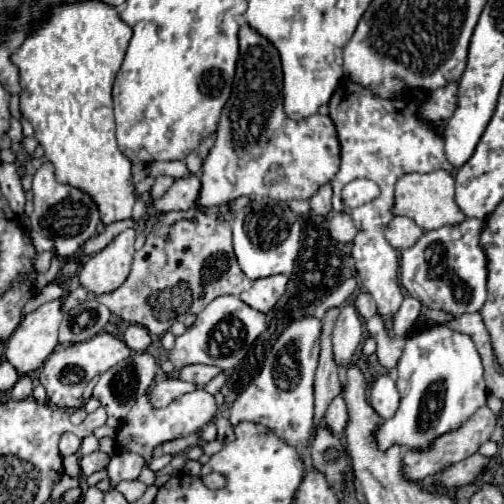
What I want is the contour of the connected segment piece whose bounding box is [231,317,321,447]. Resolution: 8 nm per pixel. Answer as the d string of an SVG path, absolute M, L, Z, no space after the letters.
M301 317L293 321L277 339L265 359L261 373L249 383L231 407L231 425L251 421L273 431L291 447L307 447L313 437L313 379L319 359L321 321L315 317Z

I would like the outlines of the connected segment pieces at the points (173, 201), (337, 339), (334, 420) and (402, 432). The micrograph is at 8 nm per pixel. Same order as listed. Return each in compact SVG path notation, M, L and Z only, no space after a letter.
M187 175L181 179L175 179L175 183L167 189L167 193L155 201L155 211L185 211L195 207L195 199L199 193L199 175Z
M353 303L341 307L341 315L337 319L335 331L333 331L333 351L335 351L335 361L343 369L345 365L351 363L351 357L361 343L363 335L363 323L357 315L357 309Z
M337 395L331 401L331 405L327 407L325 423L333 431L333 435L343 435L345 425L347 425L347 407L345 407L345 401L343 401L341 395Z
M433 325L411 333L405 341L397 371L401 405L397 413L391 419L385 419L375 433L379 449L387 449L395 443L425 449L435 437L457 429L479 407L485 405L487 387L483 381L481 359L475 343L465 333L443 325Z

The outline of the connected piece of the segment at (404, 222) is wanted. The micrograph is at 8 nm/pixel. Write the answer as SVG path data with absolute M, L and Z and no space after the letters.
M393 217L385 229L385 239L397 251L411 247L421 235L423 235L423 231L409 217Z

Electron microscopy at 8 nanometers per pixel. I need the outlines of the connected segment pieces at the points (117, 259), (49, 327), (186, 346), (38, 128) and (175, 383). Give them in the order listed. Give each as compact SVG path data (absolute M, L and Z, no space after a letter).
M135 229L119 233L103 251L89 257L79 271L79 283L91 295L111 293L123 285L131 271Z
M61 299L43 303L41 307L37 307L35 311L31 311L29 315L25 315L21 319L19 327L9 337L7 351L5 351L7 361L19 371L19 375L25 375L25 373L39 369L43 365L43 361L51 355L51 351L57 345L57 329L61 325L61 319L63 319L63 301Z
M225 295L213 299L195 319L195 323L175 341L175 347L169 351L169 359L175 369L183 369L185 365L205 363L215 365L219 369L235 367L245 355L253 341L265 329L265 315L245 305L239 297Z
M85 1L73 5L59 5L49 11L49 21L45 21L31 37L19 47L11 61L19 67L21 75L21 111L31 121L35 129L35 139L45 151L45 159L53 163L59 183L69 183L79 191L85 191L101 213L103 227L131 219L133 205L137 201L131 161L125 157L115 141L115 117L113 117L113 99L111 87L115 75L123 63L131 27L123 23L117 15L117 9L101 1Z
M169 377L169 379L153 385L153 389L151 389L151 395L153 395L153 397L151 397L151 405L153 405L155 409L165 407L165 405L169 405L173 399L177 399L177 397L181 397L181 395L185 395L185 393L191 393L191 391L195 391L195 389L199 389L199 385L187 383L187 381L179 379L179 377Z

